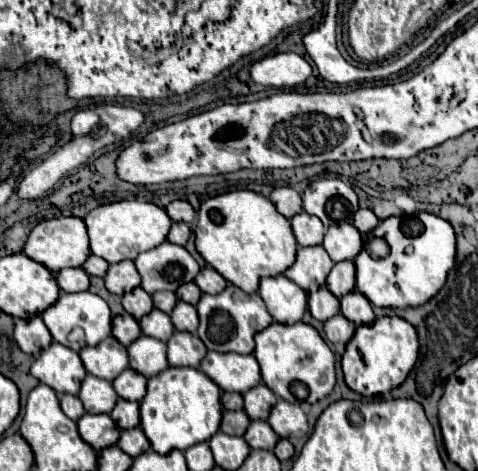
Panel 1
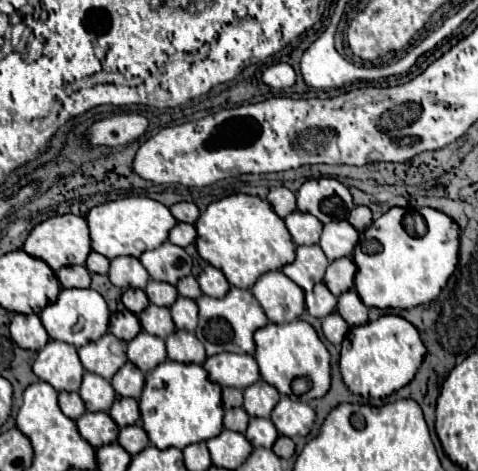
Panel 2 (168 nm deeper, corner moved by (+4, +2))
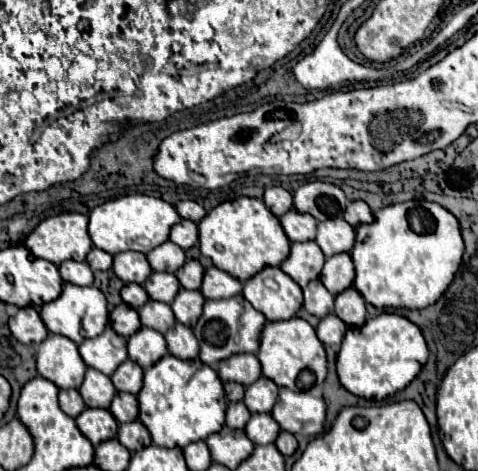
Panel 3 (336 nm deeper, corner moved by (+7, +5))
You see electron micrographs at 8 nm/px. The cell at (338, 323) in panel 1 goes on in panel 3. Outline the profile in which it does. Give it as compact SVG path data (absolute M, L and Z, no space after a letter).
M328 315L328 317L320 319L316 333L324 345L340 345L346 329L348 329L346 323L340 323L340 319L336 319L336 315Z

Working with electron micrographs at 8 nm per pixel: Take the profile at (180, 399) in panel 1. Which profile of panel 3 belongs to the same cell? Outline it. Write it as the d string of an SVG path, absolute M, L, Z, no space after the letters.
M166 355L156 365L144 371L144 387L138 393L140 421L150 431L150 437L160 447L186 447L196 439L206 439L224 425L226 395L220 375L200 363L200 359L176 359Z

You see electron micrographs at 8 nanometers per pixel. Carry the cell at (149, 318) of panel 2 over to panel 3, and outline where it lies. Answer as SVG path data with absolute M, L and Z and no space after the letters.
M148 301L144 307L138 309L138 315L140 315L140 321L144 327L156 329L160 333L166 333L176 323L176 317L174 317L170 305L160 303L160 301Z

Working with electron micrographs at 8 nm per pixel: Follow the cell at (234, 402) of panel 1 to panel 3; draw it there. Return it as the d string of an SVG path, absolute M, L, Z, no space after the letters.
M224 383L224 391L228 395L228 401L242 401L244 397L244 385L240 383Z

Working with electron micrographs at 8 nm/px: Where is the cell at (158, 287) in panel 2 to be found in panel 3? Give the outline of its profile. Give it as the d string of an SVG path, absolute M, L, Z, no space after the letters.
M154 271L146 279L144 289L148 291L150 299L162 301L162 303L172 303L174 297L176 297L176 293L180 291L180 281L176 279L174 273L166 273L166 271L158 273L158 271Z

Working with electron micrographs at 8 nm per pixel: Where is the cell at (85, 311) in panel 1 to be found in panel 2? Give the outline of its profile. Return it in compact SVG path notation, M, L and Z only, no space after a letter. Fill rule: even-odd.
M85 288L85 290L61 290L59 292L59 298L51 304L51 306L45 306L43 312L41 312L41 322L49 334L49 338L53 340L61 340L61 342L67 342L76 348L84 346L88 342L93 340L99 340L107 330L109 330L109 308L103 300L103 296L91 288ZM79 316L85 318L85 326L79 334L71 334L71 326L79 320Z

